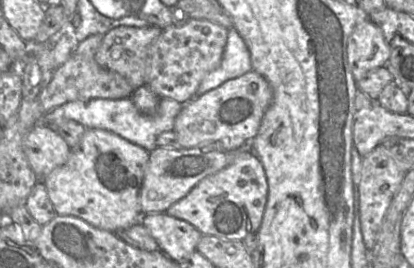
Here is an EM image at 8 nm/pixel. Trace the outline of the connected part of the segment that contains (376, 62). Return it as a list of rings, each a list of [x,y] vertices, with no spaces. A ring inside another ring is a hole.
[[[362,16],[350,34],[346,47],[347,62],[355,81],[372,69],[386,66],[391,49],[381,28]]]

